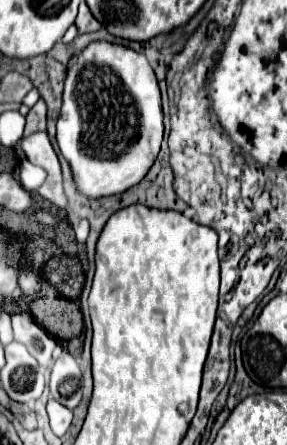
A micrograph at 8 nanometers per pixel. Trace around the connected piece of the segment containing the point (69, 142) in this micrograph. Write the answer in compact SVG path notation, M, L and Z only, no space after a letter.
M92 41L80 51L64 81L56 135L60 153L72 167L76 191L100 199L140 183L156 161L162 133L160 89L148 59L110 41Z

